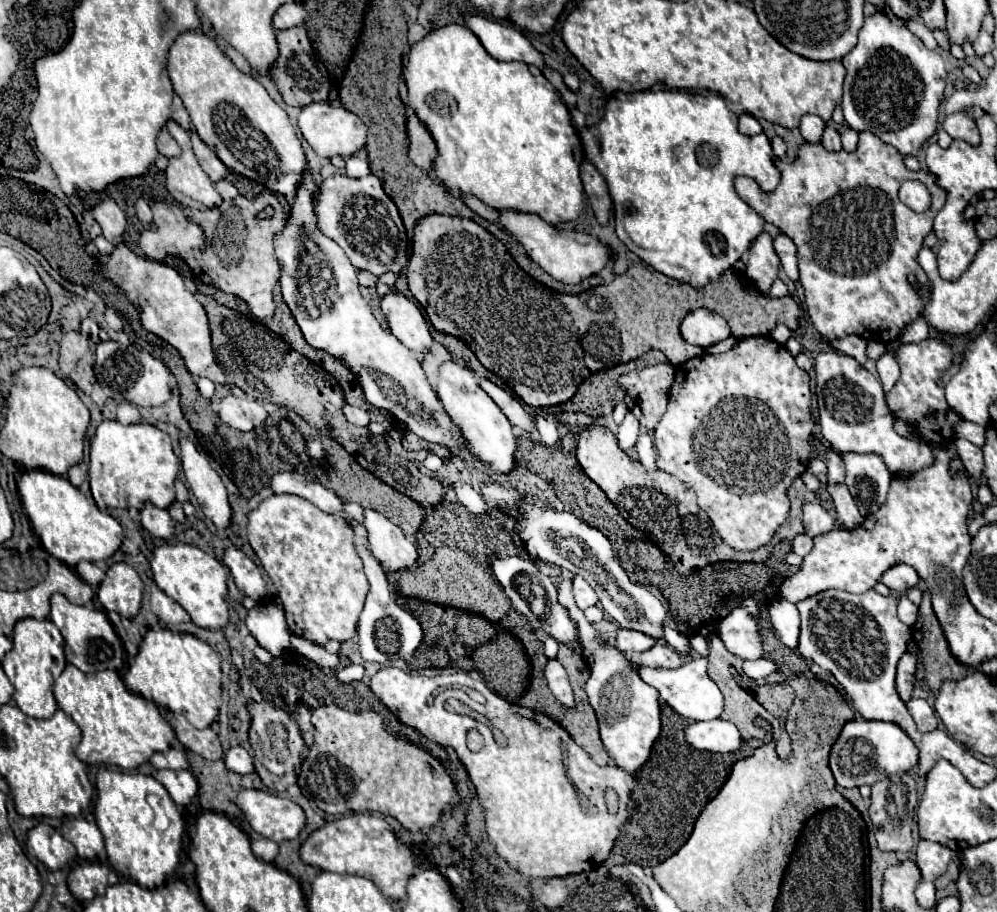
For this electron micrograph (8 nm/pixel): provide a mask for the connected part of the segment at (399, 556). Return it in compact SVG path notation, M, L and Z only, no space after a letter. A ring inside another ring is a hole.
M365 510L363 524L369 532L371 552L383 566L387 566L389 570L403 570L415 564L417 548L397 524L375 510Z

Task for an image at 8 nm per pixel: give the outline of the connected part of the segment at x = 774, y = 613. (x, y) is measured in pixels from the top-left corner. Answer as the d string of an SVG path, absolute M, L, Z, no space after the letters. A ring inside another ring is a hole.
M775 600L769 604L769 614L771 614L771 624L773 630L777 632L779 640L791 648L797 650L797 640L799 640L799 612L795 604L787 600Z

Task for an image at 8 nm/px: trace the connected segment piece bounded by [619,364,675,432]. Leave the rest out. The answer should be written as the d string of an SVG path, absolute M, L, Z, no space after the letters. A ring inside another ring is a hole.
M657 364L643 370L635 370L619 378L627 388L627 396L639 410L639 422L645 430L653 432L667 406L667 390L673 382L675 368L671 364Z

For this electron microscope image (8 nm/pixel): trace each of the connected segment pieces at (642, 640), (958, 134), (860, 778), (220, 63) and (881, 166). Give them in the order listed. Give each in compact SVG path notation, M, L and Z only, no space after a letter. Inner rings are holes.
M621 628L619 634L617 634L617 648L621 652L645 652L645 650L653 648L659 642L661 642L659 638L653 638L645 632L639 632L639 630Z
M955 112L945 116L943 120L943 130L951 136L951 138L963 138L971 144L979 142L979 134L975 130L975 122L971 118L967 118L965 112Z
M853 718L845 724L843 732L833 744L829 756L829 764L839 786L855 788L861 784L871 784L879 780L879 774L909 772L919 762L917 744L909 738L909 734L899 724Z
M201 30L181 32L175 38L167 56L167 70L197 134L217 152L221 162L265 184L271 192L295 198L307 172L307 158L287 112L273 102L263 84L237 70L217 40Z
M871 132L859 134L859 144L855 152L829 152L819 142L805 142L799 148L795 162L777 162L777 168L781 172L781 182L777 184L775 192L761 190L757 182L747 176L735 178L735 188L737 194L765 218L765 222L775 224L785 236L795 242L801 276L799 282L805 290L805 304L813 326L819 330L821 336L831 340L851 334L883 344L897 340L903 330L923 314L925 306L931 300L931 282L925 270L919 266L917 254L923 246L923 238L933 232L935 214L943 208L947 200L947 192L937 184L935 174L931 174L929 170L907 170L901 152ZM909 178L927 184L933 196L933 204L927 212L913 212L899 202L897 190L901 182ZM909 272L917 276L921 290L915 290L913 284L907 280Z

